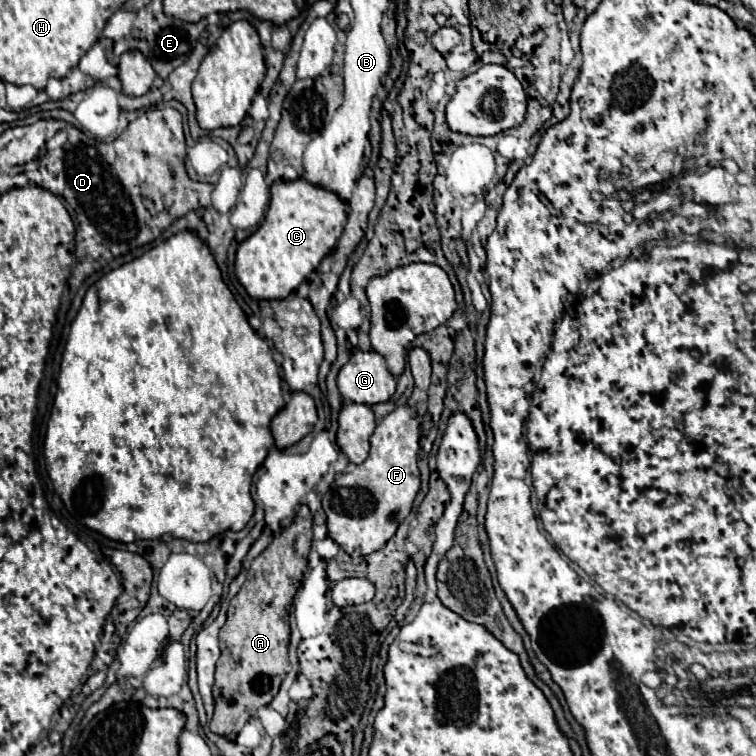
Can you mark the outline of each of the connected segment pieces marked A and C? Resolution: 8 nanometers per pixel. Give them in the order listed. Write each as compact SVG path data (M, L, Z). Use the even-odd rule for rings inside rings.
M300 505L296 519L284 529L272 543L260 553L248 571L248 579L230 601L226 625L220 631L220 659L216 663L214 683L214 717L210 731L218 735L238 733L256 709L268 705L278 693L282 679L286 677L288 663L288 641L290 623L288 611L292 597L302 583L304 569L308 565L308 553L312 545L312 513L308 505Z
M306 179L276 181L270 187L270 193L272 197L270 197L270 207L268 207L264 223L260 225L256 233L252 233L246 241L242 241L236 251L234 273L252 299L274 301L274 299L284 299L290 293L294 293L298 285L316 271L322 257L326 257L336 247L336 241L340 239L342 229L346 225L346 211L344 211L346 205L336 193L316 187L308 183Z

